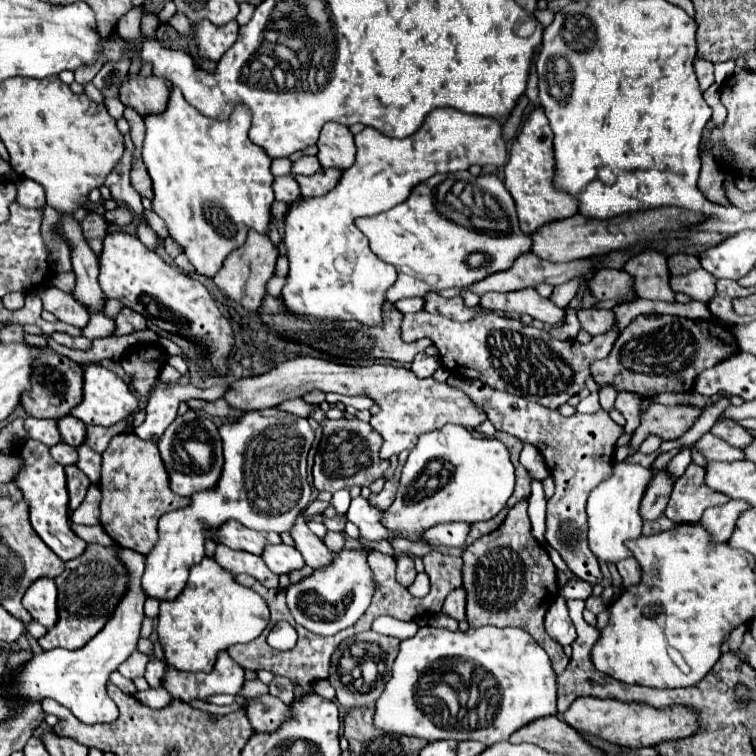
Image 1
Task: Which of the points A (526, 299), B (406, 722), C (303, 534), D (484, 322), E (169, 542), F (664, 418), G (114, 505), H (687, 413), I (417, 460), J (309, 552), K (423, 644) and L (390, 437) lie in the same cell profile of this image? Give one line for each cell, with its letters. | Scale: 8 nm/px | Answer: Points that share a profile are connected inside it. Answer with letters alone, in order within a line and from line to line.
A
B K
C J
D
E
F H
G
I
L

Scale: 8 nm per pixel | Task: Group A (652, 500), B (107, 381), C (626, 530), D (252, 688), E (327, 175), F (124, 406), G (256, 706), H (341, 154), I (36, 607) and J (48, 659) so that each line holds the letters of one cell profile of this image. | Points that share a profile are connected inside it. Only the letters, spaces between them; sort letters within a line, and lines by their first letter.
A
B F
C
D
E
G
H
I
J

